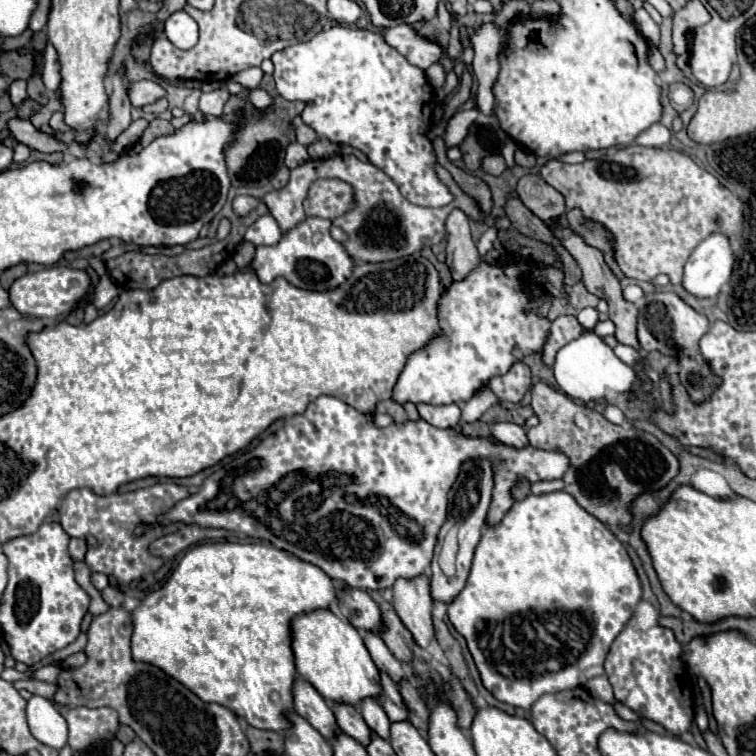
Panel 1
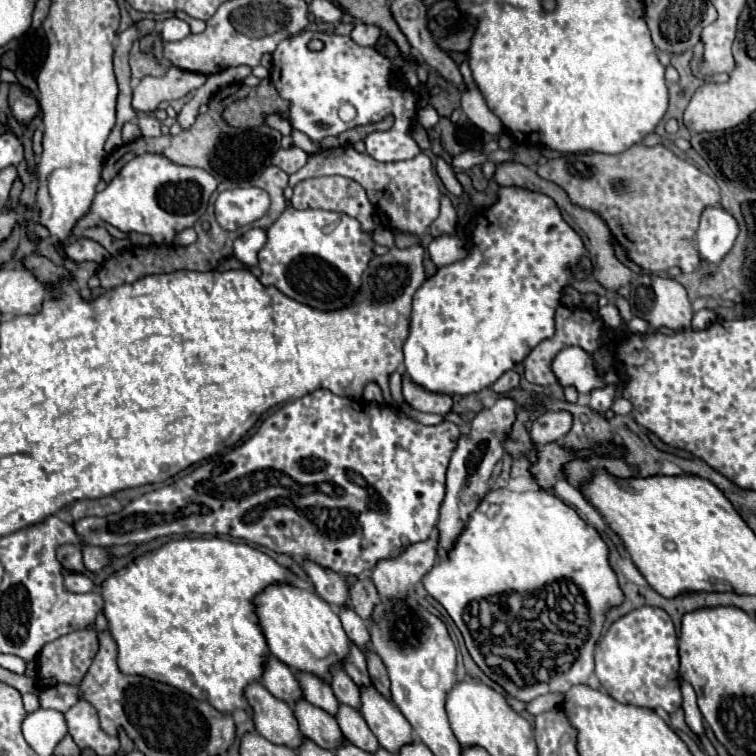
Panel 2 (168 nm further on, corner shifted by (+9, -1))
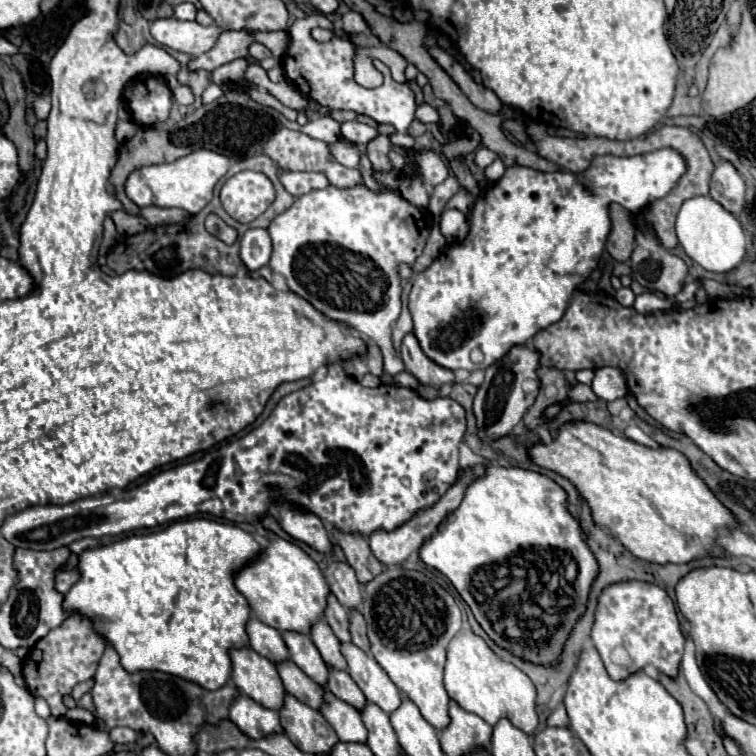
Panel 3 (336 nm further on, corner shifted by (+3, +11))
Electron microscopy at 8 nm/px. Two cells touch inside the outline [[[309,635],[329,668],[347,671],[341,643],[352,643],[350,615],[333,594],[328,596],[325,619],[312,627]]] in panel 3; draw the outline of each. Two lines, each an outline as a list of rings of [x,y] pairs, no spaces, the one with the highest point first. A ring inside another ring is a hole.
[[[331,593],[328,596],[325,621],[341,643],[352,643],[349,610],[339,604],[338,599]]]
[[[325,619],[320,620],[318,624],[312,627],[309,635],[329,668],[347,671],[348,664],[346,657],[342,654],[341,642],[331,631]]]

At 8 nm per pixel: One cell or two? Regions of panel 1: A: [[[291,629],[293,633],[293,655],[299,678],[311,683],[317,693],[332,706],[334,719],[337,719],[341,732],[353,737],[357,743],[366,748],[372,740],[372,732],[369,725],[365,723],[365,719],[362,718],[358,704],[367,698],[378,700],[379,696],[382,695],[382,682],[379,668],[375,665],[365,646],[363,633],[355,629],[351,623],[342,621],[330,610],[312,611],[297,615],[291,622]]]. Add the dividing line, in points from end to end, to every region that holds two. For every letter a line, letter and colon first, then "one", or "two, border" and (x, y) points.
A: two, border (331, 705), (338, 702), (350, 703), (357, 708)

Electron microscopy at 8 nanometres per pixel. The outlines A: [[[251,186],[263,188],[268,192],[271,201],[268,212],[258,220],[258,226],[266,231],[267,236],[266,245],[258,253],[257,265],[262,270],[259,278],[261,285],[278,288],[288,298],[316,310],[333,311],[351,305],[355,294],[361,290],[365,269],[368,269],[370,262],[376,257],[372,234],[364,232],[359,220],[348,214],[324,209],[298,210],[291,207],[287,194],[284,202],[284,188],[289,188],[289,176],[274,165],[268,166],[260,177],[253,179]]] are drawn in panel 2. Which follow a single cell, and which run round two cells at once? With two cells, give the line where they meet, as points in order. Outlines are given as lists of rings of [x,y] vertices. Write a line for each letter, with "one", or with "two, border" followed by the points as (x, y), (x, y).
A: two, border (288, 204), (277, 218), (266, 231)

